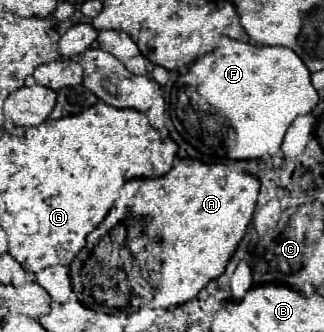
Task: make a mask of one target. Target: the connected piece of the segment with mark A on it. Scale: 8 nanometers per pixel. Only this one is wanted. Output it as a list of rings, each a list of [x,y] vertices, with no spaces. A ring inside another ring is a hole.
[[[177,160],[173,170],[163,178],[145,178],[145,180],[129,180],[119,192],[119,198],[109,208],[109,214],[103,222],[87,236],[83,250],[69,264],[69,278],[75,296],[91,306],[93,310],[101,310],[105,314],[129,314],[137,308],[173,308],[193,300],[199,290],[219,278],[235,252],[237,244],[247,232],[247,226],[253,218],[255,204],[259,194],[259,178],[247,174],[243,170],[231,170],[225,164],[203,164],[191,160]],[[165,216],[165,220],[157,220]],[[99,292],[115,292],[115,300],[95,298]],[[141,298],[141,306],[133,304]]]

